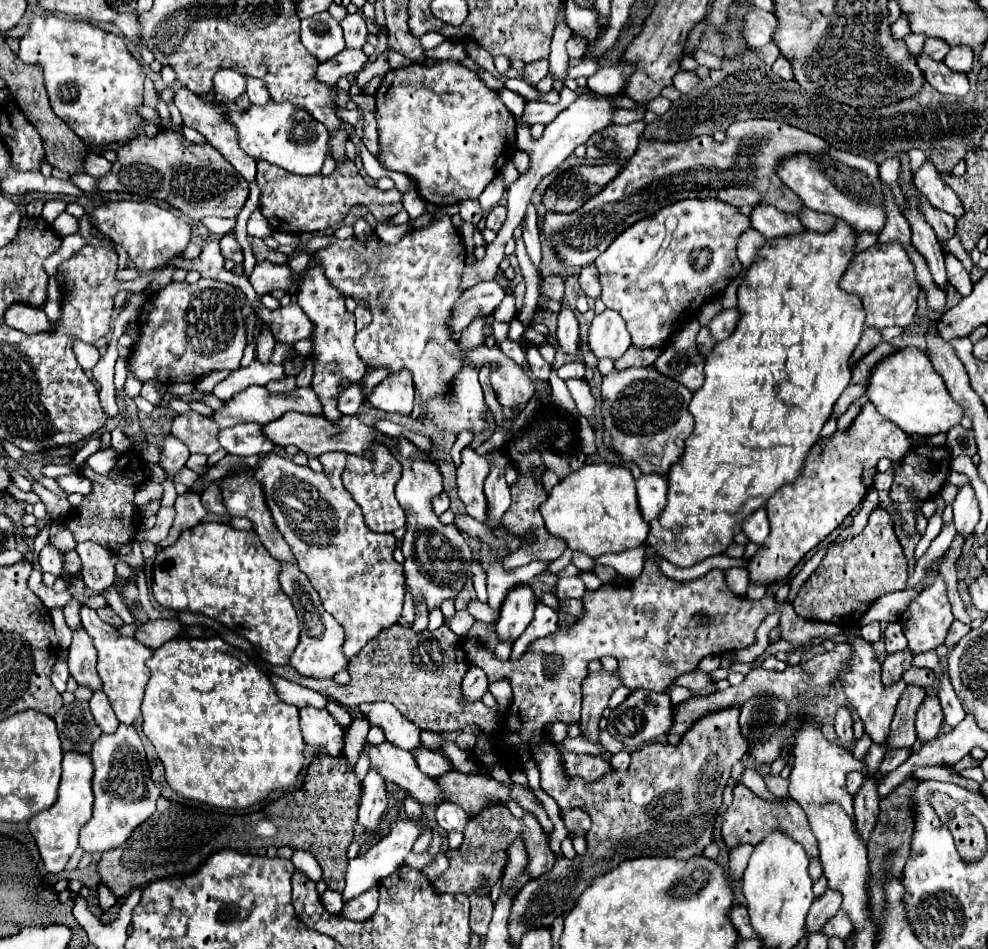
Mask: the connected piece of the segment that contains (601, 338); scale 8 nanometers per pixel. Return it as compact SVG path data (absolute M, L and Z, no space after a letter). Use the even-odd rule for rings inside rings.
M608 308L594 316L588 330L588 344L598 358L618 360L630 348L630 336L622 316Z

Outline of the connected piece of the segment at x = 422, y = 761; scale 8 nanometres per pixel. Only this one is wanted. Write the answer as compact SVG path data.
M416 750L416 762L420 764L420 770L422 772L428 772L428 776L444 776L448 772L454 770L454 764L448 756L440 756L440 752L432 752L432 750Z

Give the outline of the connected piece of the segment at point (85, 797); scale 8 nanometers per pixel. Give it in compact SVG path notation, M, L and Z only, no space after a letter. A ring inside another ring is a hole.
M64 752L62 760L62 780L58 788L58 800L48 810L36 814L30 820L30 832L38 844L40 856L44 860L44 868L52 874L58 874L64 870L66 862L78 848L78 832L82 824L86 824L92 816L92 776L94 776L94 764L88 754L80 752Z

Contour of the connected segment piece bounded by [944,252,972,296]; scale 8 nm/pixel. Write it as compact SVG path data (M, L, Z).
M950 252L944 254L944 260L946 260L946 270L948 270L948 282L950 282L962 296L968 296L968 292L972 290L972 280L970 280L968 272L964 270L962 262L960 262L954 254L950 254Z

